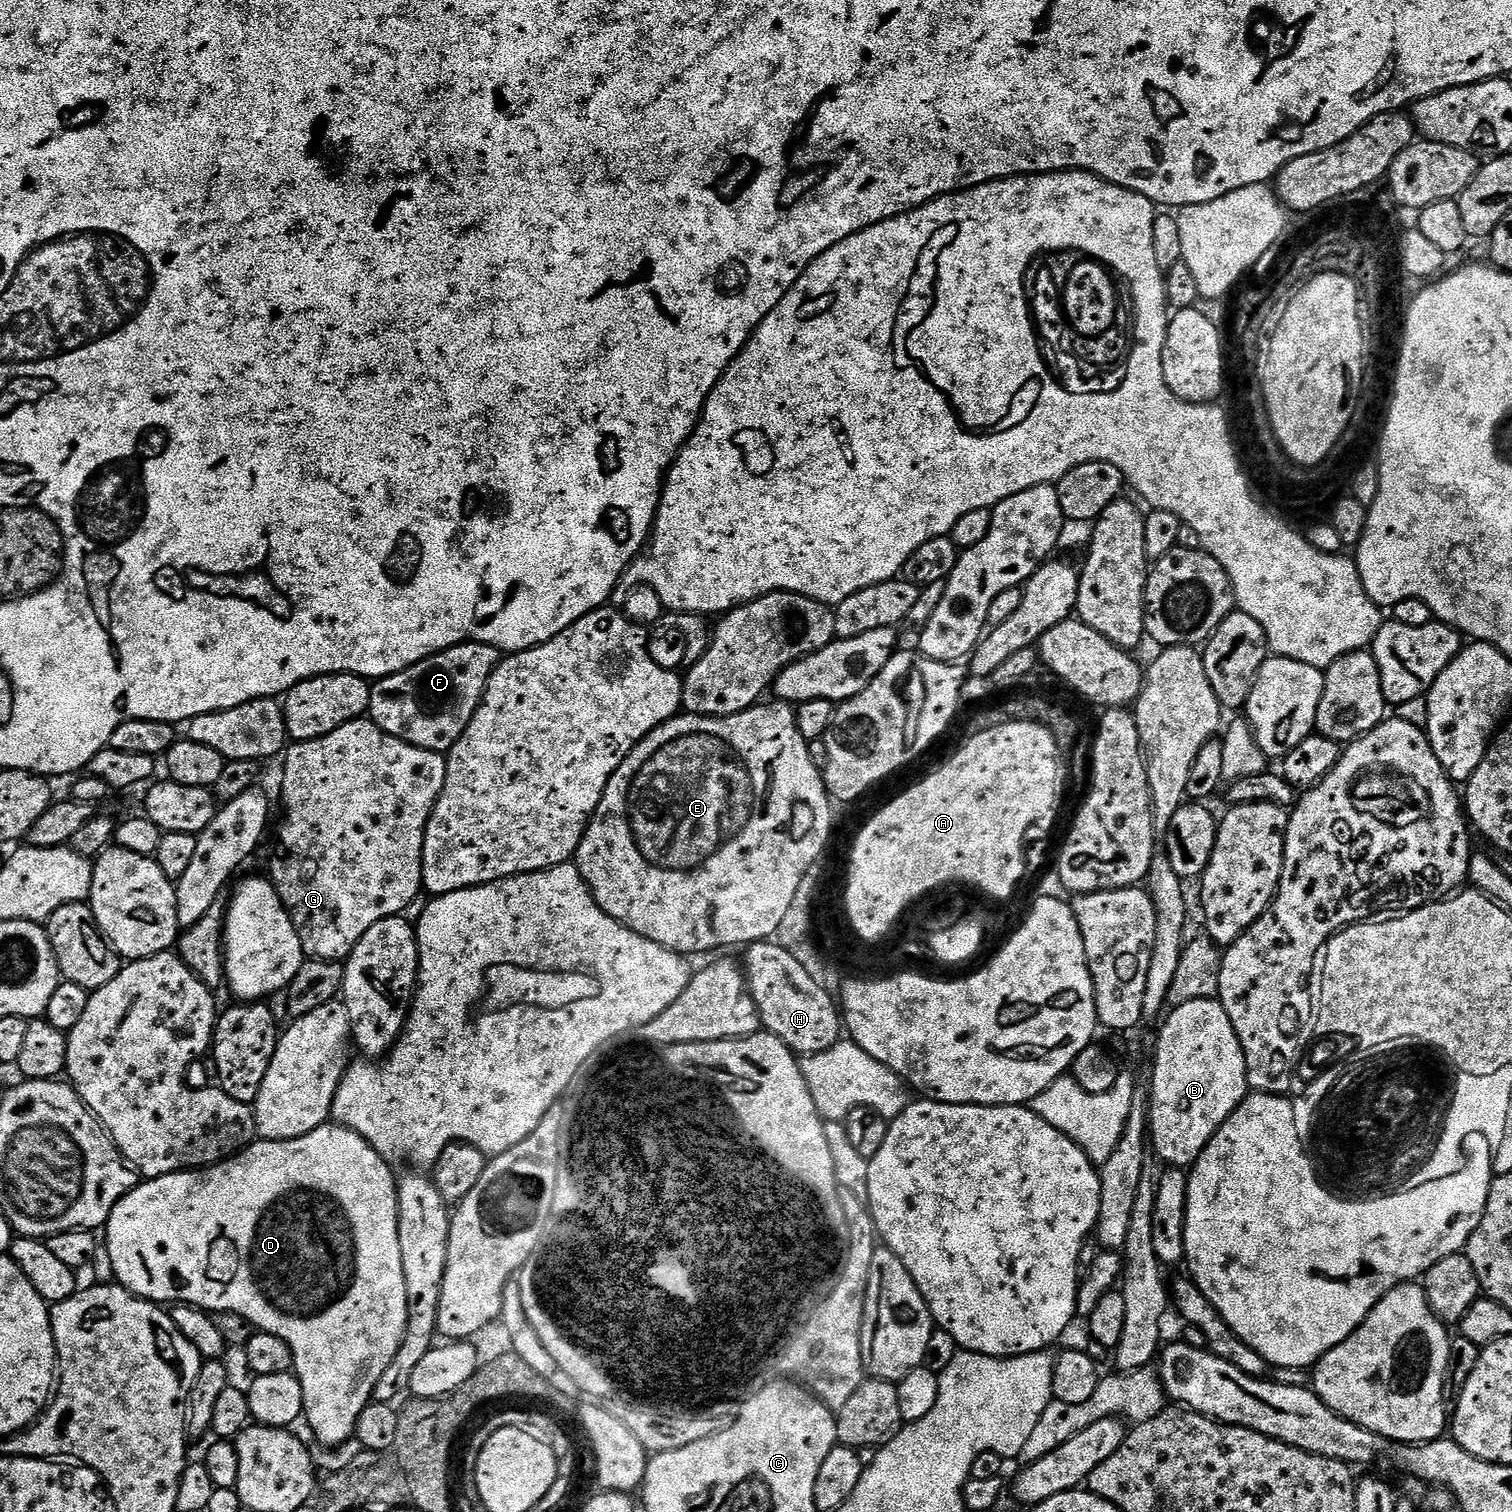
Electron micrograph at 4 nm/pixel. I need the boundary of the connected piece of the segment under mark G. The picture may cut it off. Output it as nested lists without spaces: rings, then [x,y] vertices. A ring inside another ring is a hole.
[[[370,718],[351,720],[342,726],[338,726],[338,730],[334,730],[325,736],[293,743],[283,753],[283,760],[284,821],[281,822],[280,833],[276,836],[276,849],[272,852],[270,879],[294,922],[294,930],[298,930],[298,938],[304,947],[305,957],[343,962],[348,959],[348,955],[352,953],[354,946],[358,946],[362,934],[366,934],[366,930],[370,930],[370,926],[374,926],[374,922],[382,922],[382,918],[407,913],[406,910],[415,902],[416,895],[421,895],[424,882],[422,878],[424,835],[426,834],[426,826],[432,817],[436,800],[444,789],[448,761],[441,753],[407,744],[390,734],[386,734]]]

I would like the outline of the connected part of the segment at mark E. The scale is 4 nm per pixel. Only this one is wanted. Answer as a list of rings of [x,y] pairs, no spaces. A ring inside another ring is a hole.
[[[695,732],[670,742],[670,746],[662,746],[662,750],[658,750],[658,754],[654,754],[654,758],[650,758],[650,762],[646,762],[646,766],[642,766],[642,770],[636,776],[636,780],[628,792],[628,818],[632,822],[632,833],[637,846],[642,850],[645,858],[654,866],[672,868],[675,872],[690,872],[697,868],[699,864],[706,863],[715,854],[716,849],[720,847],[722,843],[722,825],[729,803],[734,795],[734,785],[738,780],[738,771],[736,772],[734,765],[720,764],[720,748],[722,749],[722,742],[716,736],[711,736],[705,732]]]

